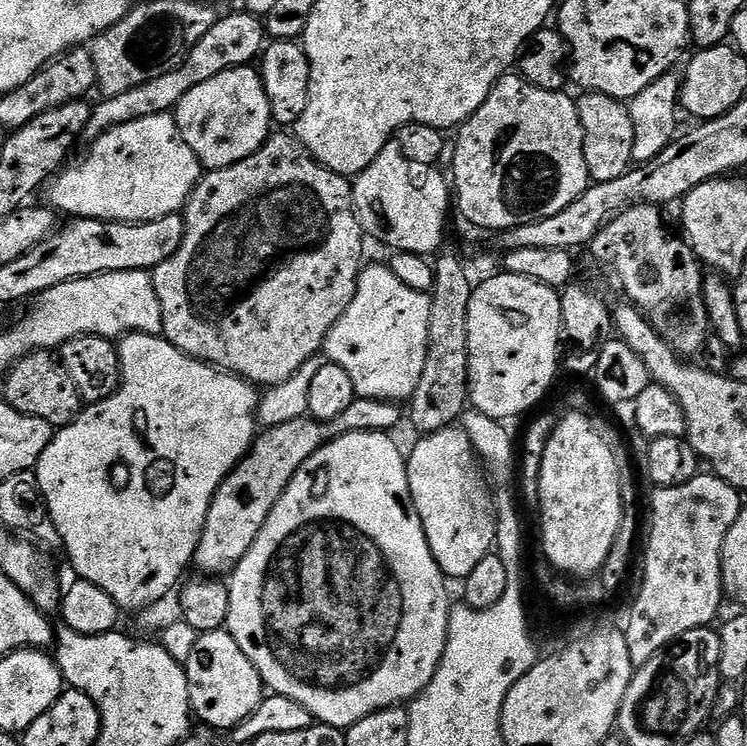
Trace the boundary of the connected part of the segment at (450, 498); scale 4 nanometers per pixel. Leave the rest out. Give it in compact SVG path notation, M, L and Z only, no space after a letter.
M460 426L443 428L437 432L429 432L409 451L406 456L408 466L408 481L414 506L418 510L418 518L424 527L426 542L438 562L445 577L463 581L464 577L482 562L493 551L498 540L498 521L496 518L497 501L492 501L493 489L489 477L476 455L476 445L473 437Z

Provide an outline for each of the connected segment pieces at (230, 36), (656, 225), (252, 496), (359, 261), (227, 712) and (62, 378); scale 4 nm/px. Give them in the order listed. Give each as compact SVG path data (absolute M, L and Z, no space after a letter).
M247 10L232 12L229 16L221 15L210 26L210 30L196 43L194 50L170 74L162 74L162 78L150 78L150 82L142 82L142 86L134 86L134 90L126 90L126 94L109 96L101 99L92 110L92 117L86 126L84 136L89 141L108 132L114 126L122 126L126 122L134 122L138 118L150 118L154 114L172 112L194 90L194 86L202 86L202 82L214 78L214 74L222 74L231 68L249 67L263 53L266 47L266 24L259 16Z
M633 204L601 228L590 251L620 279L629 301L644 313L652 329L681 357L692 358L708 343L710 325L704 301L702 265L692 245L664 217L665 209L654 204Z
M357 398L350 410L338 414L338 418L333 420L305 418L261 431L246 455L236 463L236 469L226 477L222 486L218 486L210 502L206 526L198 542L195 567L200 567L204 571L201 573L208 578L220 578L231 573L246 550L254 546L254 538L258 538L266 518L270 518L270 510L274 510L294 474L320 447L348 432L391 433L392 428L400 424L400 408L401 405L396 402Z
M280 130L275 134L269 135L263 146L254 154L250 154L250 158L242 158L242 162L234 162L234 166L226 166L225 168L214 168L203 173L202 179L196 188L190 194L187 204L182 209L184 217L184 241L178 250L178 254L174 254L174 258L166 258L166 262L159 264L157 268L151 269L150 275L154 282L154 290L158 294L158 302L162 306L162 326L163 337L177 348L182 350L188 356L193 356L196 360L201 360L203 364L213 364L216 368L223 368L226 372L232 372L235 376L241 376L243 380L247 380L253 386L261 386L265 389L273 388L279 384L285 384L290 378L294 378L302 370L302 366L306 366L306 362L317 359L321 355L324 339L330 334L330 330L338 322L338 318L342 318L342 314L346 314L346 310L350 306L350 302L356 293L356 284L360 280L360 274L365 267L366 259L364 260L364 240L366 241L366 233L360 220L356 217L356 210L352 207L352 180L347 176L339 176L336 172L331 172L326 166L322 166L311 154L304 149L304 145L296 139L295 135L286 133L287 131Z
M221 630L200 633L198 642L194 646L194 654L190 654L186 665L186 695L192 703L193 713L197 717L200 715L209 724L205 724L209 729L231 730L238 727L246 718L250 718L250 714L256 712L265 698L266 689L264 679L258 674L254 662L250 662L250 658L246 658L246 654L242 654L242 646L238 646L238 642L234 642L234 638L228 631Z
M37 350L24 356L3 377L3 399L14 410L22 414L30 414L34 418L42 418L42 422L51 424L53 429L64 428L80 415L82 401L78 394L78 386L74 386L74 378L66 374L66 366L59 355L48 350Z

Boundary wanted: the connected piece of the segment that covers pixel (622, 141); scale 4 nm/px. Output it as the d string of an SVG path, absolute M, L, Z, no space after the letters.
M590 92L581 97L578 100L578 107L584 135L584 157L588 167L588 179L598 184L614 182L614 178L622 178L622 174L626 174L628 169L633 167L634 122L627 107L619 100L601 92Z

